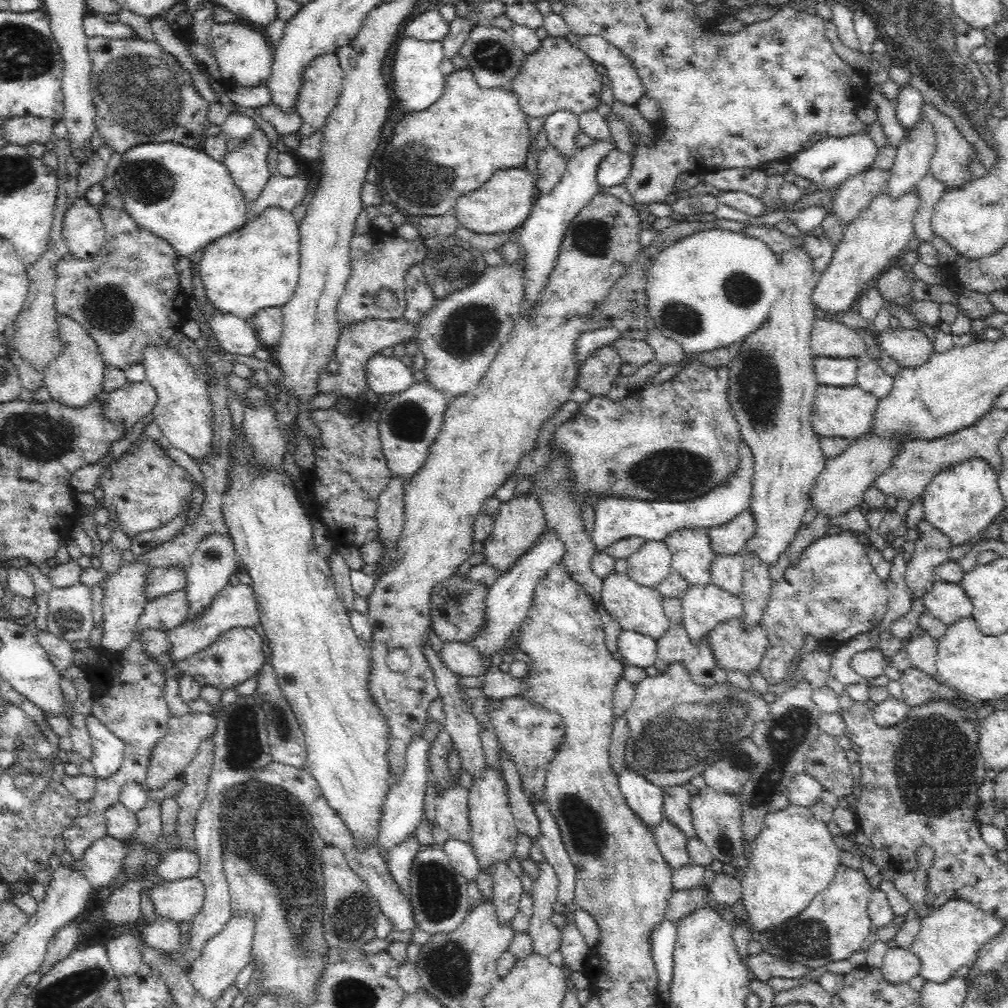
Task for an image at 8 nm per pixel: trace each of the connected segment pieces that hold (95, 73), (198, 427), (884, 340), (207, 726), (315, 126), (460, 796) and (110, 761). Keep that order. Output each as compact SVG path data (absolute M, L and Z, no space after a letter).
M89 38L87 48L92 60L90 76L95 114L95 131L104 137L105 144L114 152L124 154L138 144L174 141L186 148L198 149L200 136L212 125L208 121L206 101L192 83L190 73L183 69L177 59L154 42L142 39Z
M150 345L145 348L141 363L144 365L147 381L154 387L157 399L151 413L155 423L168 438L168 444L184 451L194 461L210 458L213 437L213 410L208 394L207 381L196 374L194 367L168 345Z
M888 327L885 332L876 331L874 336L882 353L895 360L901 368L916 368L934 353L924 330Z
M193 713L183 717L175 717L170 714L166 736L158 742L149 756L149 766L145 778L146 789L148 791L160 790L172 778L180 778L184 768L190 764L192 758L198 752L200 744L213 738L216 722L218 722L218 719L205 713Z
M334 53L316 58L305 68L305 71L302 72L302 84L298 90L298 98L294 102L293 109L294 113L298 114L303 121L303 126L296 133L300 140L317 131L321 131L325 126L330 112L336 106L342 86L343 70L341 69L339 59Z
M459 785L438 793L435 798L436 825L450 834L450 839L468 842L471 837L468 791Z
M92 714L85 719L93 745L92 756L89 758L93 766L92 777L108 778L120 768L125 756L125 745Z

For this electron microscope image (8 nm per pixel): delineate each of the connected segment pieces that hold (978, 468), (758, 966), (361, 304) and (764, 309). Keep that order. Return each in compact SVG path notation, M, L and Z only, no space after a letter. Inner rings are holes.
M971 459L936 474L923 491L922 502L924 519L942 532L953 546L969 543L970 538L985 530L1005 509L997 474L981 459Z
M762 951L746 960L747 968L754 974L754 979L767 983L772 978L802 979L811 972L804 964L789 962Z
M364 234L352 236L350 240L350 278L346 280L345 290L340 297L337 318L340 332L349 327L350 323L360 323L364 319L400 320L405 313L407 302L405 293L405 274L410 266L423 264L427 253L424 238L416 237L408 241L391 234ZM381 288L389 288L397 296L397 306L394 309L382 309L376 304L375 296Z
M712 228L686 236L662 249L652 261L645 288L649 317L666 338L680 344L685 354L710 352L740 343L762 326L773 302L781 295L772 271L778 266L778 260L779 254L772 252L765 242L744 232Z

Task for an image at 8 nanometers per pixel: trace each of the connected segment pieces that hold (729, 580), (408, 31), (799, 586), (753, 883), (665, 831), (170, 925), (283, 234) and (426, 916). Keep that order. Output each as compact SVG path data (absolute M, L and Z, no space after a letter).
M741 553L732 556L716 555L711 564L711 582L734 597L741 597L743 558Z
M428 10L404 24L401 36L414 37L420 41L442 41L449 32L449 23L439 10Z
M844 530L842 534L824 536L810 544L798 564L790 565L784 571L783 577L771 586L770 602L761 618L761 627L765 629L768 637L768 646L759 671L769 684L782 682L788 672L792 659L804 644L806 634L819 640L849 641L858 634L877 628L887 612L890 592L874 568L870 565L866 555L865 545L858 541L854 531Z
M789 804L786 808L765 816L760 834L750 844L752 857L749 865L742 868L744 876L741 880L741 900L748 913L752 931L764 932L798 916L804 908L808 908L812 898L822 888L826 888L826 884L830 884L840 866L841 852L833 837L826 823L814 818L810 809L805 806Z
M662 819L662 822L656 824L653 834L657 847L670 865L670 870L675 872L691 863L687 851L687 840L689 838L668 819Z
M158 916L154 922L146 923L141 930L141 938L152 949L172 954L180 948L181 944L179 923Z
M268 207L253 221L221 236L203 251L198 263L206 296L222 313L250 320L262 308L286 304L299 279L300 229L294 216L280 207Z
M434 842L421 845L411 866L409 885L412 916L420 930L434 935L438 932L454 932L458 928L470 908L468 882L465 876L455 872L443 847Z

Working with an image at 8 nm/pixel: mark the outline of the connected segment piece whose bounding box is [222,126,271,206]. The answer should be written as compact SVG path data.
M258 128L243 140L246 146L227 151L222 161L251 206L271 177L268 169L268 137Z

